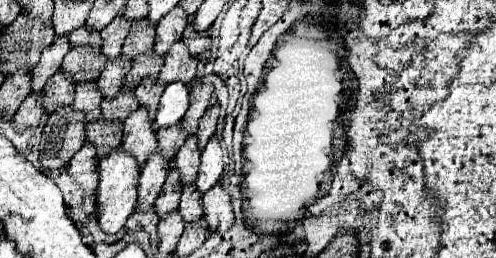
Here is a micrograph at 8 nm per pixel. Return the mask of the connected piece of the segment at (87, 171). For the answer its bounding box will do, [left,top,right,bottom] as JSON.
[67,143,97,195]

